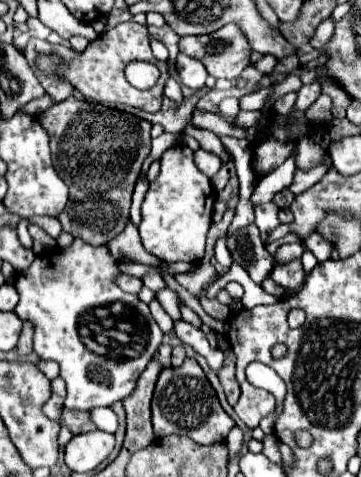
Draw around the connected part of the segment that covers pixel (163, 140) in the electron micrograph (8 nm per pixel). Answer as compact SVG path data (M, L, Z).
M164 132L157 138L153 138L151 141L151 150L149 156L145 159L141 173L146 174L151 163L160 159L162 154L171 146L177 143L178 137L176 135L172 135L171 133Z

